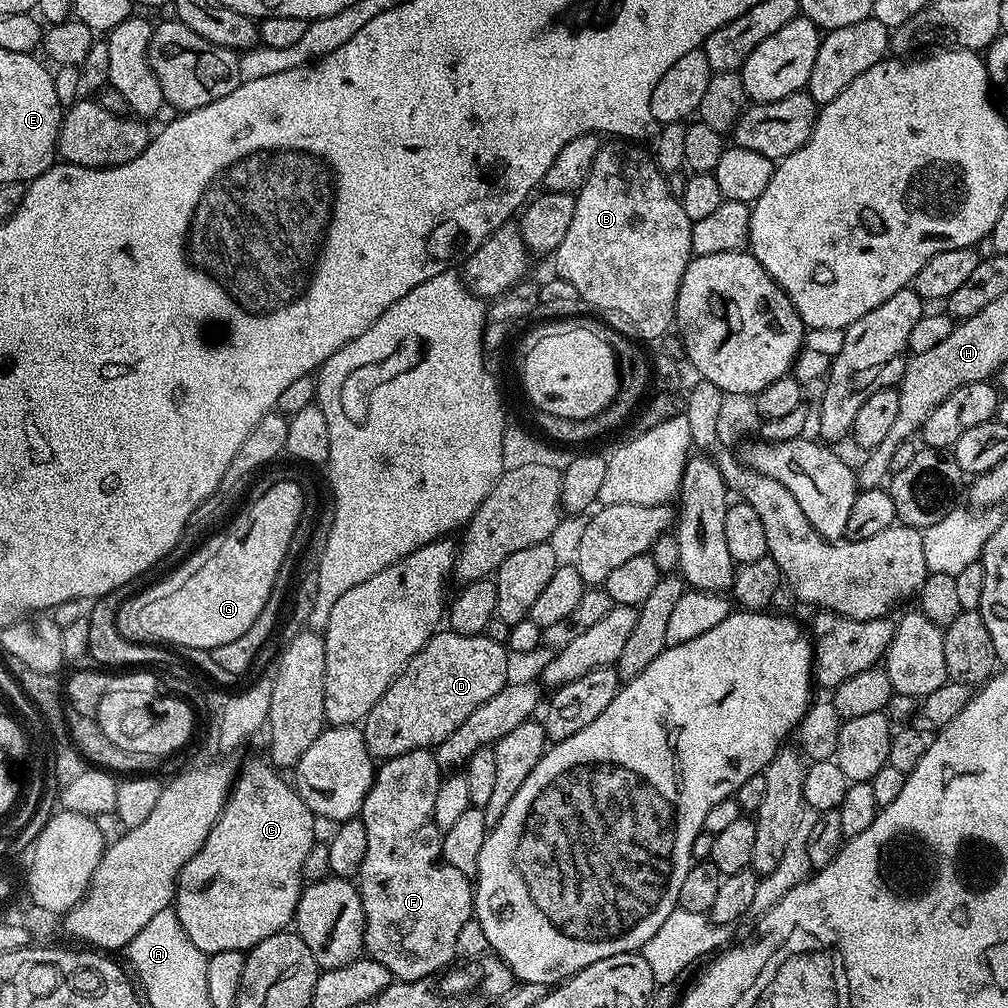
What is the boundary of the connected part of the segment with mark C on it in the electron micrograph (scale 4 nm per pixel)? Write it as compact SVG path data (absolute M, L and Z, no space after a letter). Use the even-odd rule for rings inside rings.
M264 758L248 760L238 768L223 814L210 830L206 842L202 842L198 854L182 866L180 877L176 879L174 910L190 942L205 954L222 950L247 953L248 949L258 946L262 938L285 931L293 923L300 891L306 883L306 854L310 854L318 842L318 820L296 793L295 787L279 775L283 776Z

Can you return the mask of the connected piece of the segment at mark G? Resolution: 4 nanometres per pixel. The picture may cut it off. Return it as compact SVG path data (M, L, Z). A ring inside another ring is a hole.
M280 480L272 484L245 512L236 516L236 521L217 538L213 544L208 544L204 552L197 554L193 560L188 560L184 568L176 572L169 580L156 584L152 593L141 590L131 601L132 628L141 637L164 646L177 644L180 650L185 648L207 648L226 646L226 642L234 642L241 634L246 634L247 628L254 623L254 618L262 614L267 599L274 589L278 570L289 549L290 538L298 534L296 528L300 524L300 515L304 512L304 492L292 480Z

